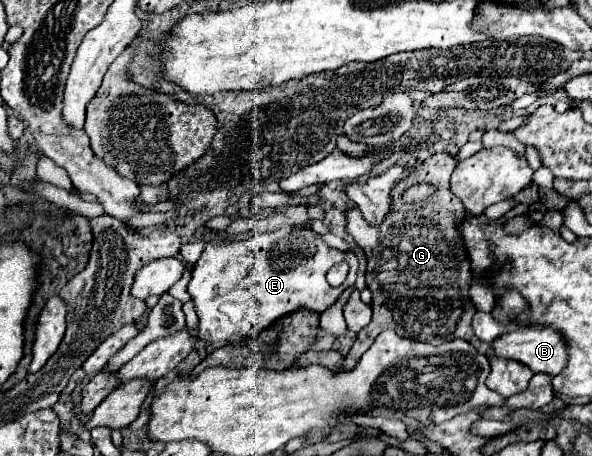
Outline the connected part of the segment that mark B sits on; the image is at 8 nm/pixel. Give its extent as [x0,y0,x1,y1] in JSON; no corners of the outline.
[487,326,567,376]

